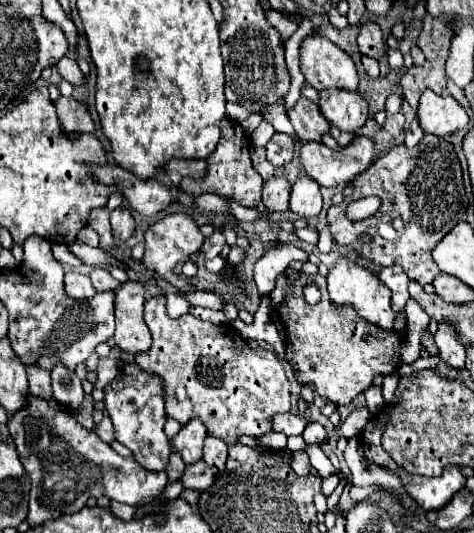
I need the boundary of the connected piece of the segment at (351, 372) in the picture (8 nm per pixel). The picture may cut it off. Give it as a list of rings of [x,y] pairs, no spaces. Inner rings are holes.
[[[287,268],[277,278],[277,286],[271,292],[271,298],[273,310],[279,314],[279,320],[285,328],[285,354],[295,364],[295,380],[299,384],[313,386],[321,398],[331,400],[337,406],[349,404],[355,396],[373,386],[373,378],[377,374],[387,376],[397,372],[401,366],[399,350],[405,338],[395,332],[381,334],[381,330],[365,326],[365,322],[361,322],[353,310],[345,310],[345,306],[337,310],[337,306],[329,302],[323,276],[307,276]],[[307,284],[313,284],[321,290],[321,300],[315,306],[307,304],[303,298],[303,288]]]

